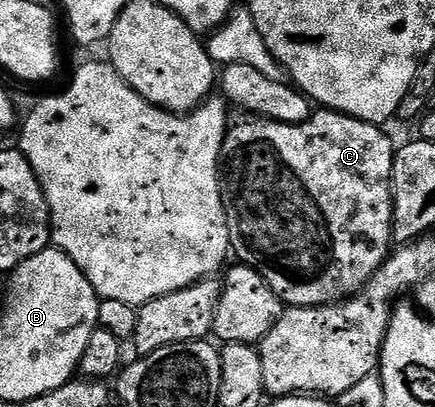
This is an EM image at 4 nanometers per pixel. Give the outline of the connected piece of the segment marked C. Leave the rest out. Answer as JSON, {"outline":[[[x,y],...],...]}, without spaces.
{"outline":[[[317,109],[313,114],[298,124],[275,122],[269,118],[248,116],[245,122],[233,121],[228,127],[228,134],[220,153],[220,191],[224,201],[224,211],[230,232],[231,253],[236,254],[243,265],[254,268],[270,288],[280,297],[285,307],[289,306],[330,306],[355,297],[363,290],[375,274],[380,271],[388,255],[393,253],[394,239],[394,196],[392,195],[392,177],[397,147],[392,146],[388,134],[375,122],[363,122],[349,114],[339,114],[337,110]]]}

